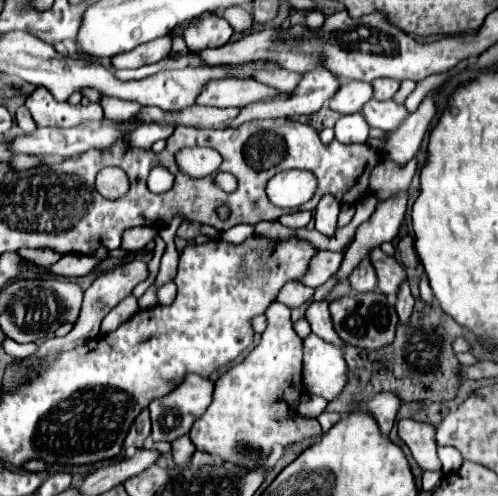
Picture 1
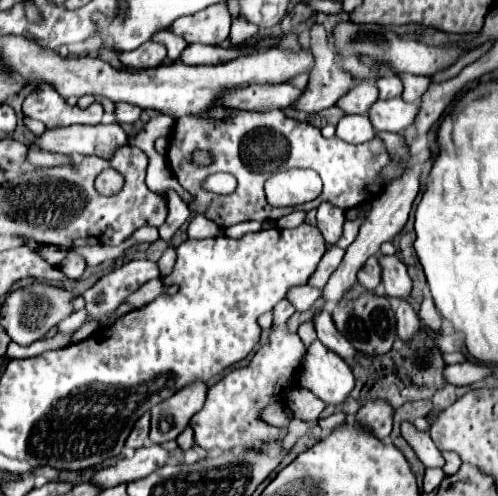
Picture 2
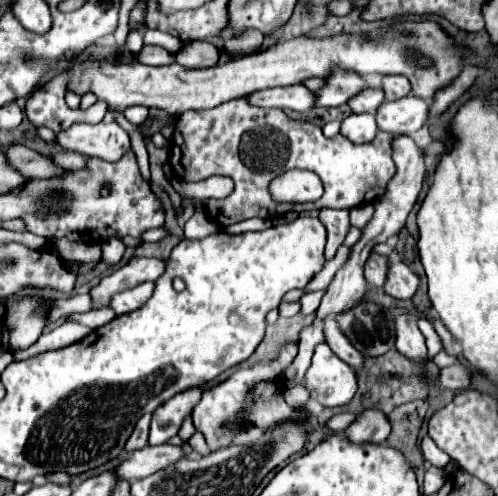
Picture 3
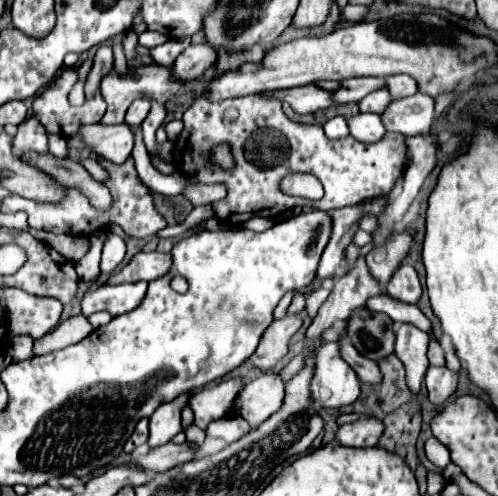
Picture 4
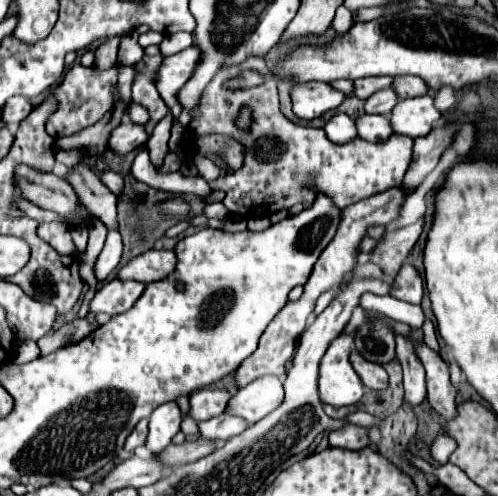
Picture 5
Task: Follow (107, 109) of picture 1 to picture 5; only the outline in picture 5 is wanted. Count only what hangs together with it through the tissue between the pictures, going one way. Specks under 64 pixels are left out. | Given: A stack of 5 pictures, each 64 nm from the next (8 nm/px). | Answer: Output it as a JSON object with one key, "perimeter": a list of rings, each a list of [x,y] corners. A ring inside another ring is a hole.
{"perimeter":[[[130,102],[128,106],[128,118],[134,122],[134,124],[144,124],[148,120],[148,110],[136,102]]]}

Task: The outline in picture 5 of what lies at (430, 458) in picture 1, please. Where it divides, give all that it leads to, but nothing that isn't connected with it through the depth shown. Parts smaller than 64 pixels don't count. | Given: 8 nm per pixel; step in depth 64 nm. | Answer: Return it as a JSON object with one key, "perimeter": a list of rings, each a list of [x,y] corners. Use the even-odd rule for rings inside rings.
{"perimeter":[[[436,436],[436,440],[432,442],[432,452],[434,452],[434,458],[436,462],[444,464],[448,460],[448,456],[454,452],[456,448],[456,442],[450,440],[450,438],[444,438],[444,436]]]}

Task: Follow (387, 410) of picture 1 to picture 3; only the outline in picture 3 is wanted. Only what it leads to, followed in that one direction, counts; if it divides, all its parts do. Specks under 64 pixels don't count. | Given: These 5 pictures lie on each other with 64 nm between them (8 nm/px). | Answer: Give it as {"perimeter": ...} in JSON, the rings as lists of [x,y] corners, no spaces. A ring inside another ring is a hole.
{"perimeter":[[[364,410],[356,416],[356,420],[346,430],[346,436],[352,442],[374,442],[382,444],[390,434],[390,420],[380,410]]]}

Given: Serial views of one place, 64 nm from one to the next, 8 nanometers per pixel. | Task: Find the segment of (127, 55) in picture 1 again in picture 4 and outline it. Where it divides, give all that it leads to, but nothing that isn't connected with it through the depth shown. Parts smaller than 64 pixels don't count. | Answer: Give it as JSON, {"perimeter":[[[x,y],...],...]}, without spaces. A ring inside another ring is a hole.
{"perimeter":[[[172,38],[168,44],[160,44],[150,50],[150,58],[160,66],[174,64],[176,56],[190,44],[190,38]]]}

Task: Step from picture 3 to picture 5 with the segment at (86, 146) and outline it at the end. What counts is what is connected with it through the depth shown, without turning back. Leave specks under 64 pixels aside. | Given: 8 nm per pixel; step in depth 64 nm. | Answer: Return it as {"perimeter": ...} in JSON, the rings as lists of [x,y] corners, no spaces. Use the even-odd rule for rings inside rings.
{"perimeter":[[[124,118],[122,124],[110,132],[108,150],[114,152],[116,156],[124,158],[128,152],[144,146],[146,140],[148,140],[148,134],[144,132],[144,126],[130,124],[130,120]]]}

